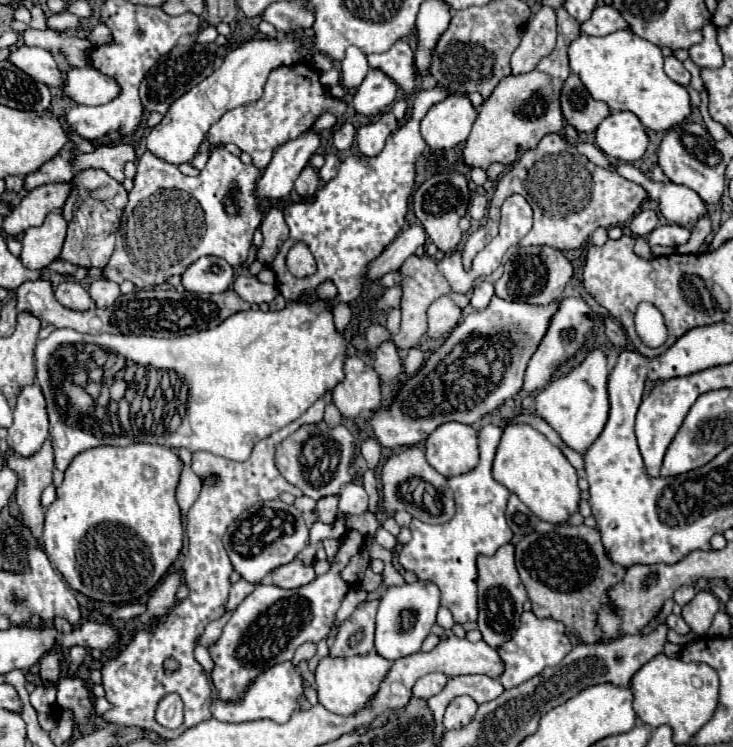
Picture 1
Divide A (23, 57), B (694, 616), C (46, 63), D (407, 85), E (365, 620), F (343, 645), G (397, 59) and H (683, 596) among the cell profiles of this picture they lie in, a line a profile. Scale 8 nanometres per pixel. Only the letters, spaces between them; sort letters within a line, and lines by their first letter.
A C
B
D G
E F
H

